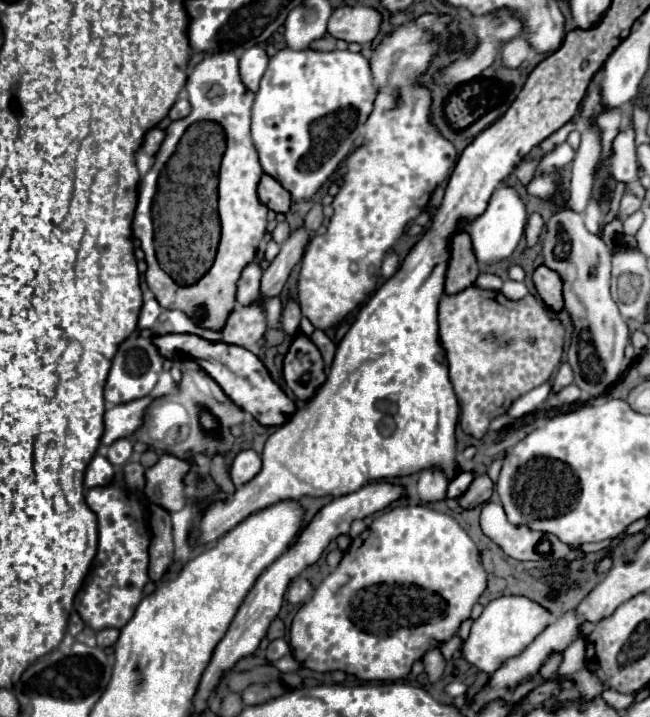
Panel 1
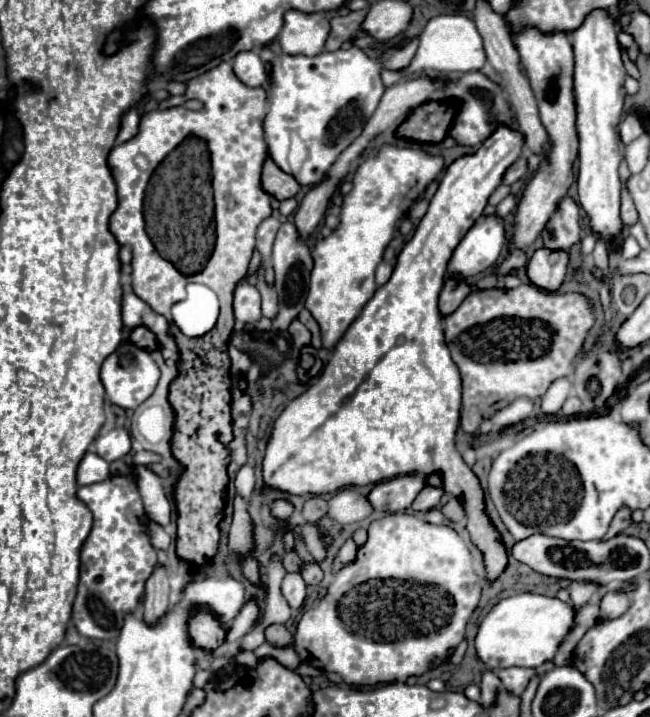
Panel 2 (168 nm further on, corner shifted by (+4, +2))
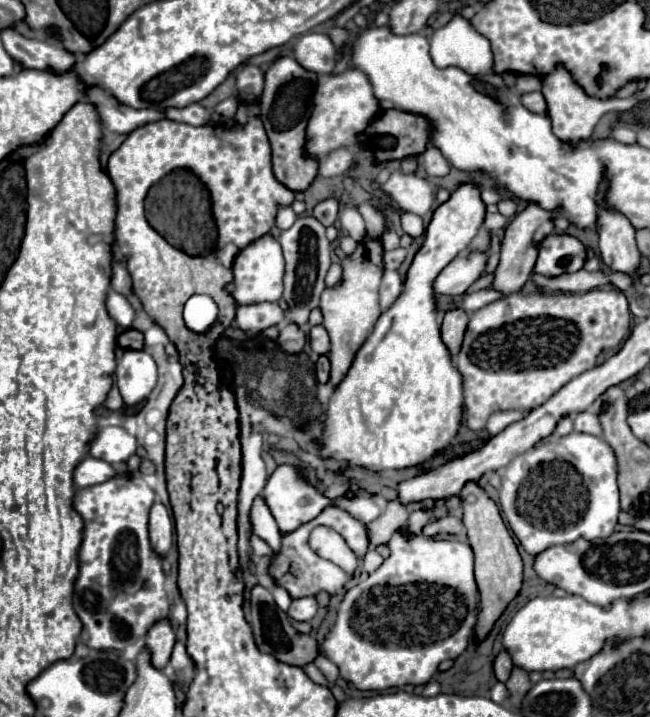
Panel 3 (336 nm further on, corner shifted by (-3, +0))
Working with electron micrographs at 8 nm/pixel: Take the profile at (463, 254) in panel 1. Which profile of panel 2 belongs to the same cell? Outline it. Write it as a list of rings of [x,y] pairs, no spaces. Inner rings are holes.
[[[448,277],[442,291],[440,291],[440,311],[442,311],[442,315],[452,313],[464,301],[464,297],[468,293],[470,293],[470,285],[464,279]]]

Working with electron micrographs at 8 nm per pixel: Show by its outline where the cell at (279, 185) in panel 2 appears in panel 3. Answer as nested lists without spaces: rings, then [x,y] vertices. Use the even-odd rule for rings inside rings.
[[[279,57],[265,73],[265,87],[259,99],[261,121],[273,149],[273,173],[293,191],[305,191],[315,179],[319,163],[305,151],[307,121],[311,119],[313,93],[317,87],[317,73],[303,69],[293,57]]]

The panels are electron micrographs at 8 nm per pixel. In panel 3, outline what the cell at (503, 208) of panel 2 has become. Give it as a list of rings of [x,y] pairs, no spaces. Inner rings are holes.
[[[487,213],[483,227],[485,229],[503,229],[507,225],[507,219],[501,213]]]

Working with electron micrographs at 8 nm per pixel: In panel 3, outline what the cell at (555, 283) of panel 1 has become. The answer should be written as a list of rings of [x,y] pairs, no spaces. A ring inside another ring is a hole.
[[[547,235],[539,241],[539,257],[535,273],[545,277],[559,277],[563,273],[575,273],[585,265],[587,249],[573,235]]]

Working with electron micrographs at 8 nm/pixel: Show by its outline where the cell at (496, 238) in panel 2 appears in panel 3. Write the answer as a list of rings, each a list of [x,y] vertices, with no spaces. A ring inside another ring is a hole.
[[[467,249],[459,253],[443,273],[435,279],[435,293],[439,295],[463,295],[483,273],[487,263],[487,253]]]

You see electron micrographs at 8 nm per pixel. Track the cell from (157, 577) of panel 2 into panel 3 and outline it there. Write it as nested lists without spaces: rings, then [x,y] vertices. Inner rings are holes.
[[[167,619],[155,623],[147,631],[145,649],[151,649],[151,665],[155,665],[155,669],[165,669],[165,665],[171,659],[173,645],[175,645],[175,631],[171,629]]]

